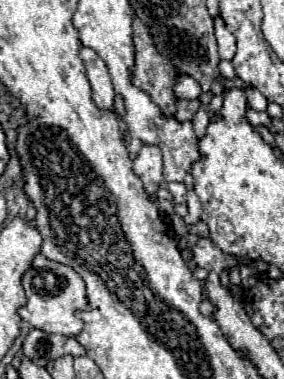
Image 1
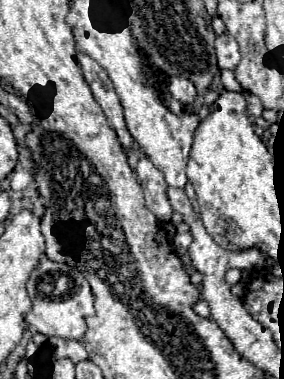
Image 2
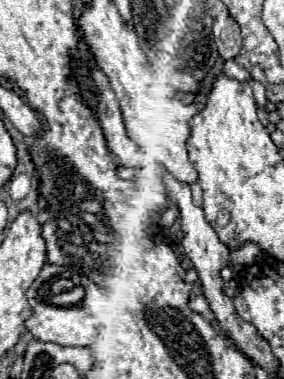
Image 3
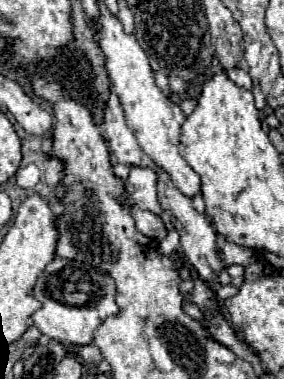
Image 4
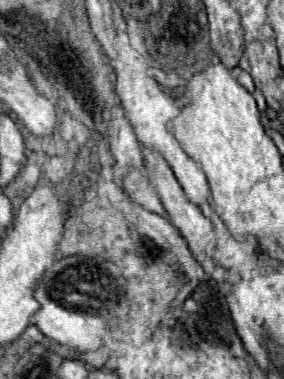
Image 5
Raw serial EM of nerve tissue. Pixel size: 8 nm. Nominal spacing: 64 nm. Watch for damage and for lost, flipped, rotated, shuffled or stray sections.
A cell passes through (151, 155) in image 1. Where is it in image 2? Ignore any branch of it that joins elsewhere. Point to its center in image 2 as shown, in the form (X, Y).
(151, 178)

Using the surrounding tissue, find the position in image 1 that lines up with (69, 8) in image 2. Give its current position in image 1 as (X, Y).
(77, 6)

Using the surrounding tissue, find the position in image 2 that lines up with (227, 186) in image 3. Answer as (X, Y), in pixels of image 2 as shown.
(225, 191)

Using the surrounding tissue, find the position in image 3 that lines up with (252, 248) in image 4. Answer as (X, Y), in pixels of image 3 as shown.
(249, 243)

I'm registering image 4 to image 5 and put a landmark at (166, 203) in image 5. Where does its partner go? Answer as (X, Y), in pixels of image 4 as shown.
(160, 200)

